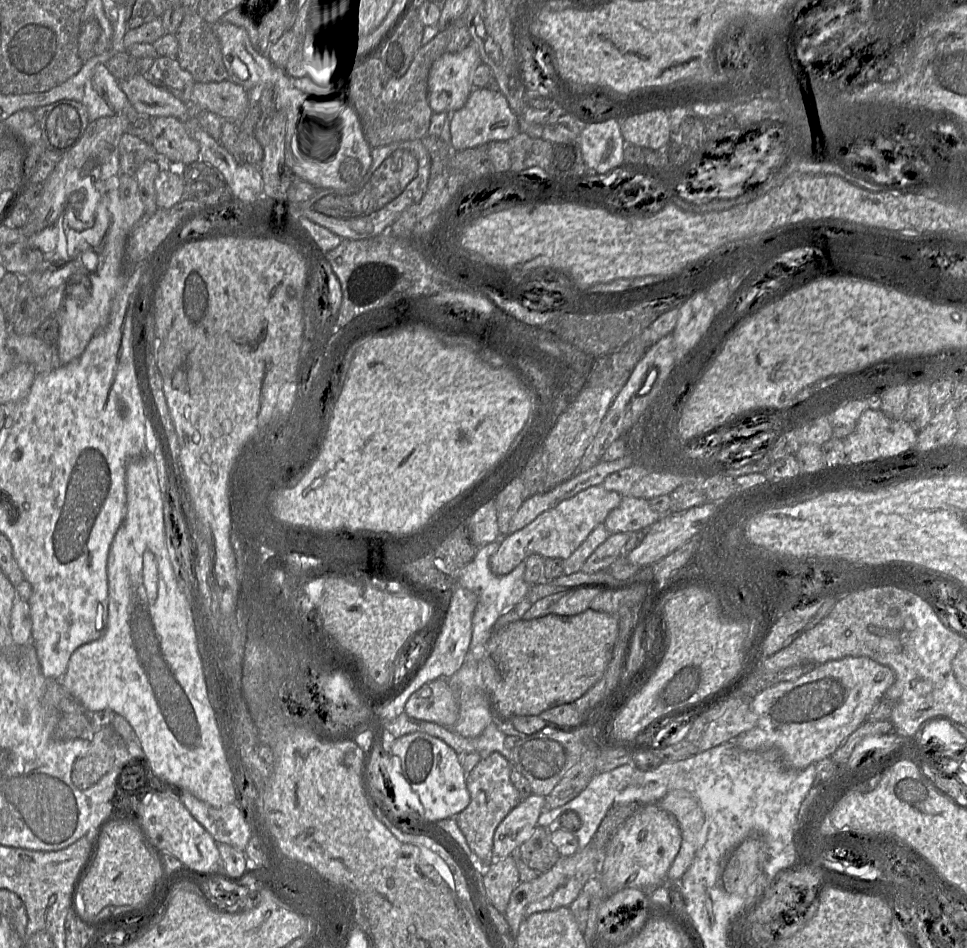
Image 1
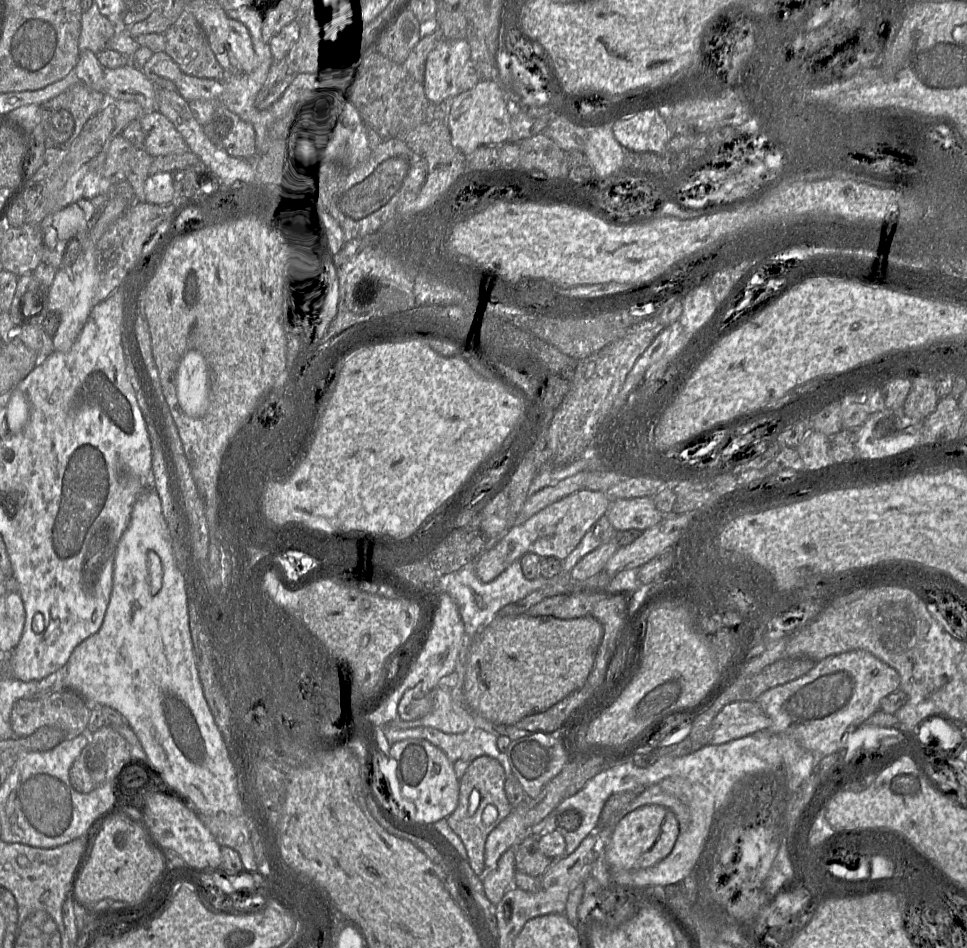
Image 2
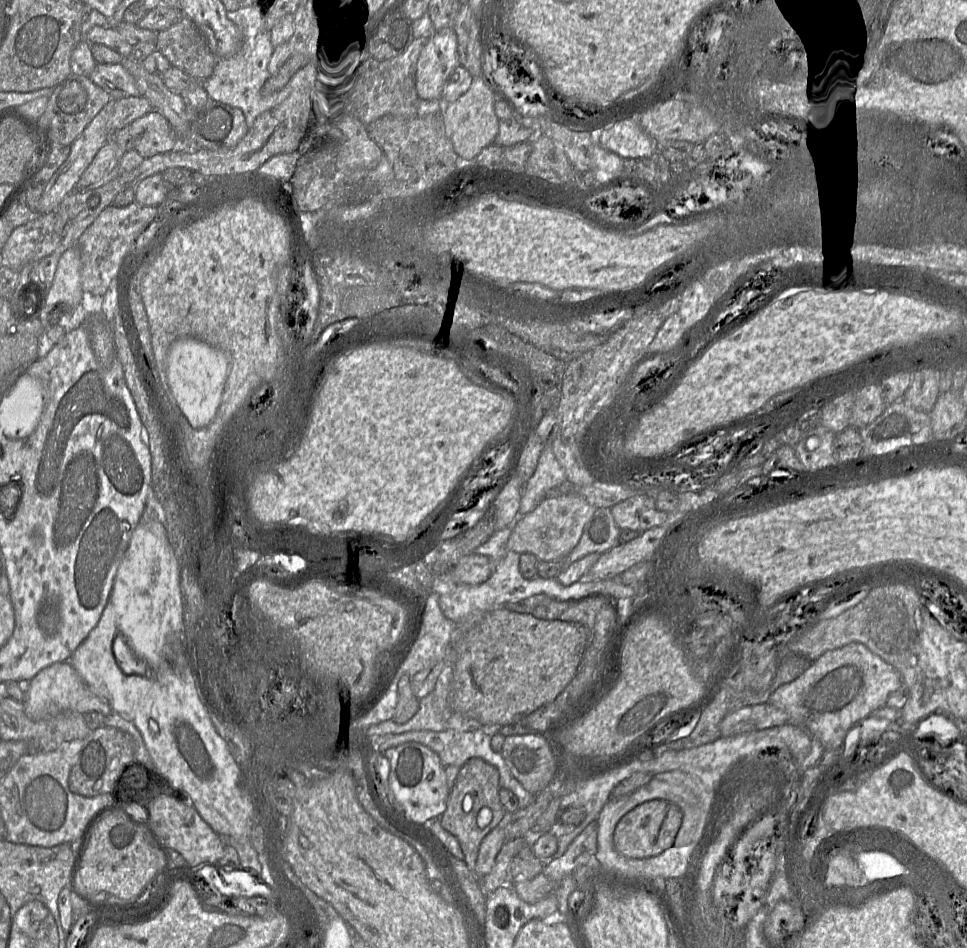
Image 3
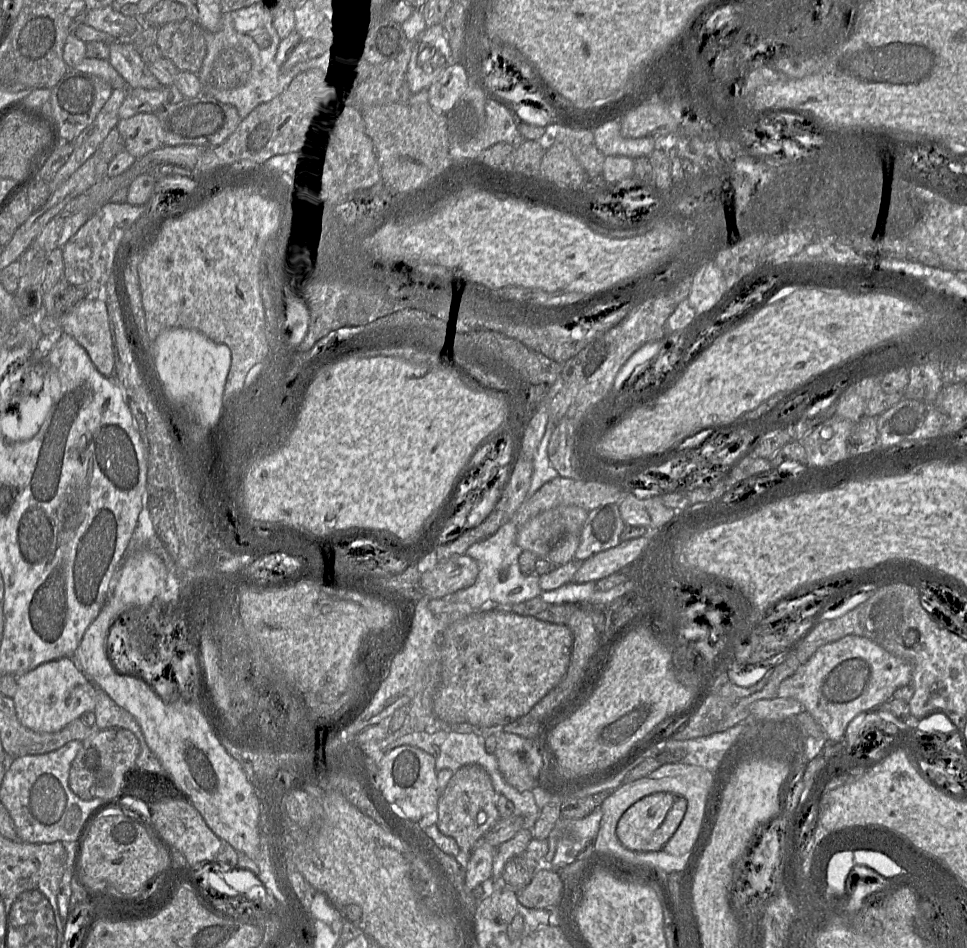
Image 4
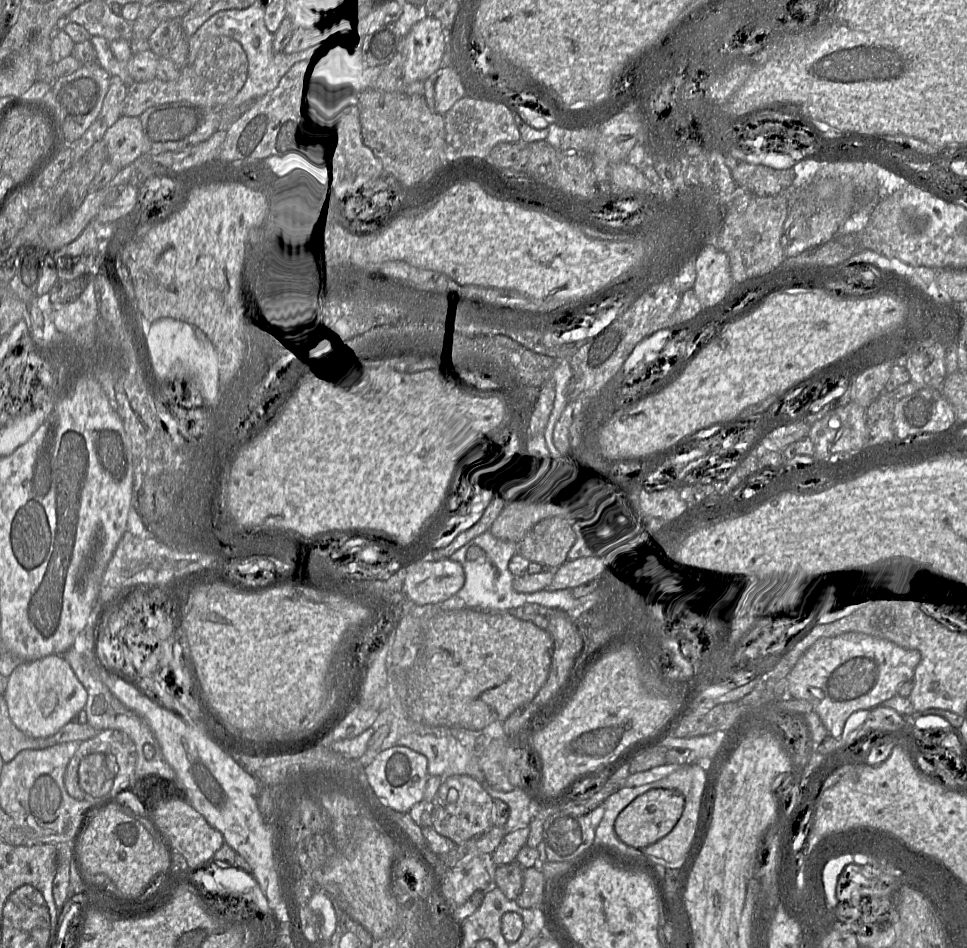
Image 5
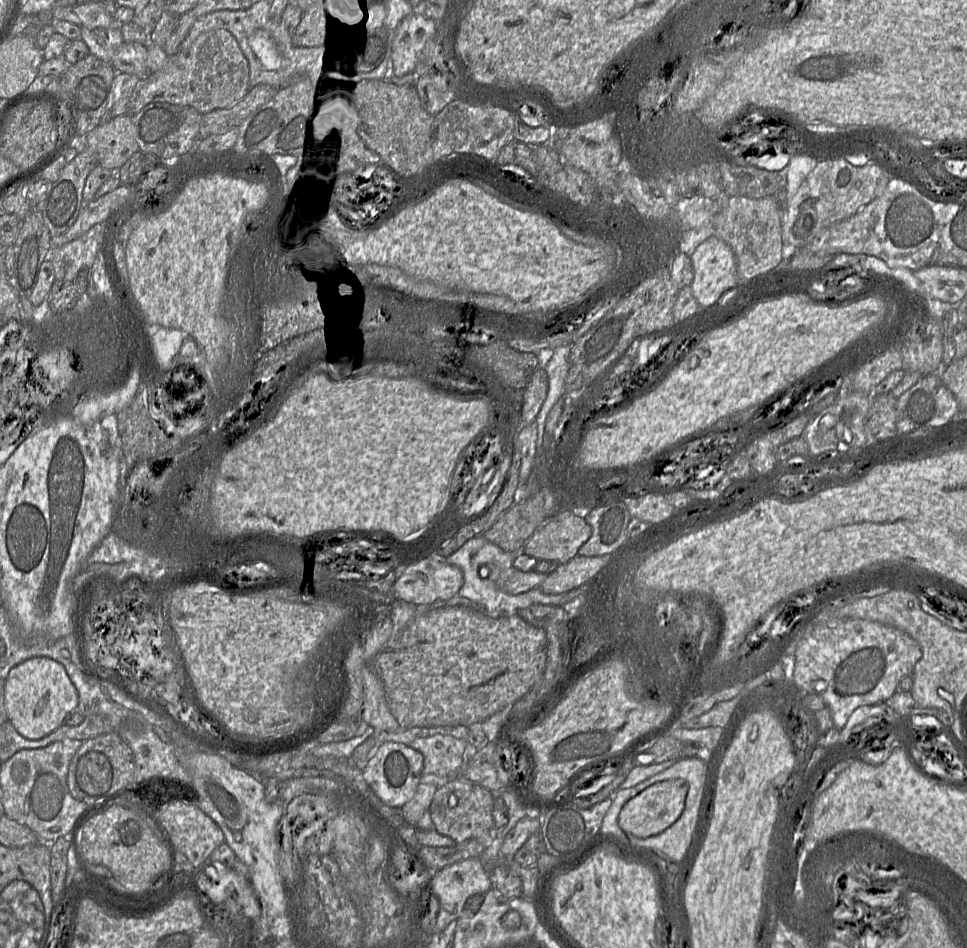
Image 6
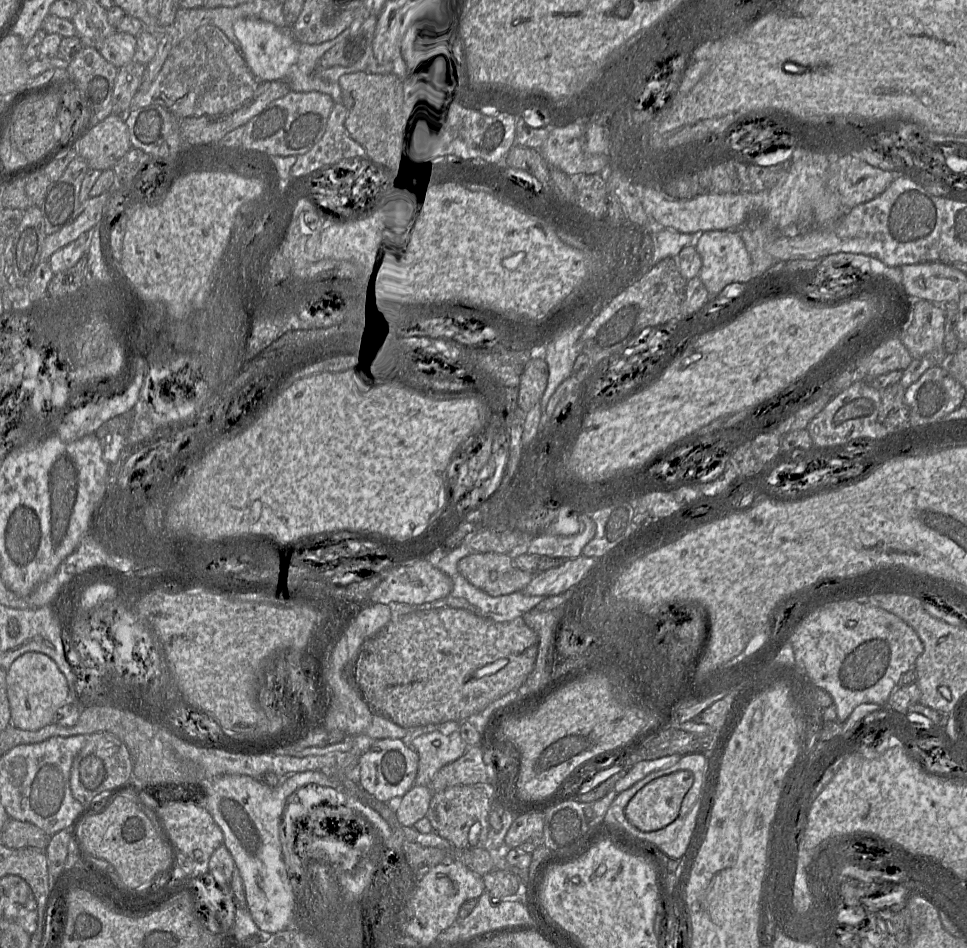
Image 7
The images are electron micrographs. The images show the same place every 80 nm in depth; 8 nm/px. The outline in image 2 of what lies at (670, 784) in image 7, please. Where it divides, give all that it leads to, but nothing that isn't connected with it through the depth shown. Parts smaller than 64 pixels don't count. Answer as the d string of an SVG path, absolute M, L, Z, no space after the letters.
M655 804L640 806L615 825L606 845L606 862L610 868L623 870L651 867L670 854L679 833L679 822L670 809Z

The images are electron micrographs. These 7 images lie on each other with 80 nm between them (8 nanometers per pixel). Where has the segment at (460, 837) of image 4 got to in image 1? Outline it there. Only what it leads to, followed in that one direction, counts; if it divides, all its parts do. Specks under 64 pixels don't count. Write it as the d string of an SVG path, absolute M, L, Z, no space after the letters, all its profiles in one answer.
M492 752L476 764L476 766L466 775L466 785L470 793L470 802L456 817L456 822L464 834L466 841L472 850L484 863L490 866L493 862L493 835L505 816L521 801L519 793L510 780L511 763L499 752Z

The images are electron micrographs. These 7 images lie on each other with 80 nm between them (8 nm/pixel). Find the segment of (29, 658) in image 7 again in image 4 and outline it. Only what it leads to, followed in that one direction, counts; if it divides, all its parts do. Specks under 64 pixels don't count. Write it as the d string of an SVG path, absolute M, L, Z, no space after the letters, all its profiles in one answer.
M71 657L45 662L19 675L17 690L12 698L19 721L36 732L55 733L96 706L96 685L80 670Z

